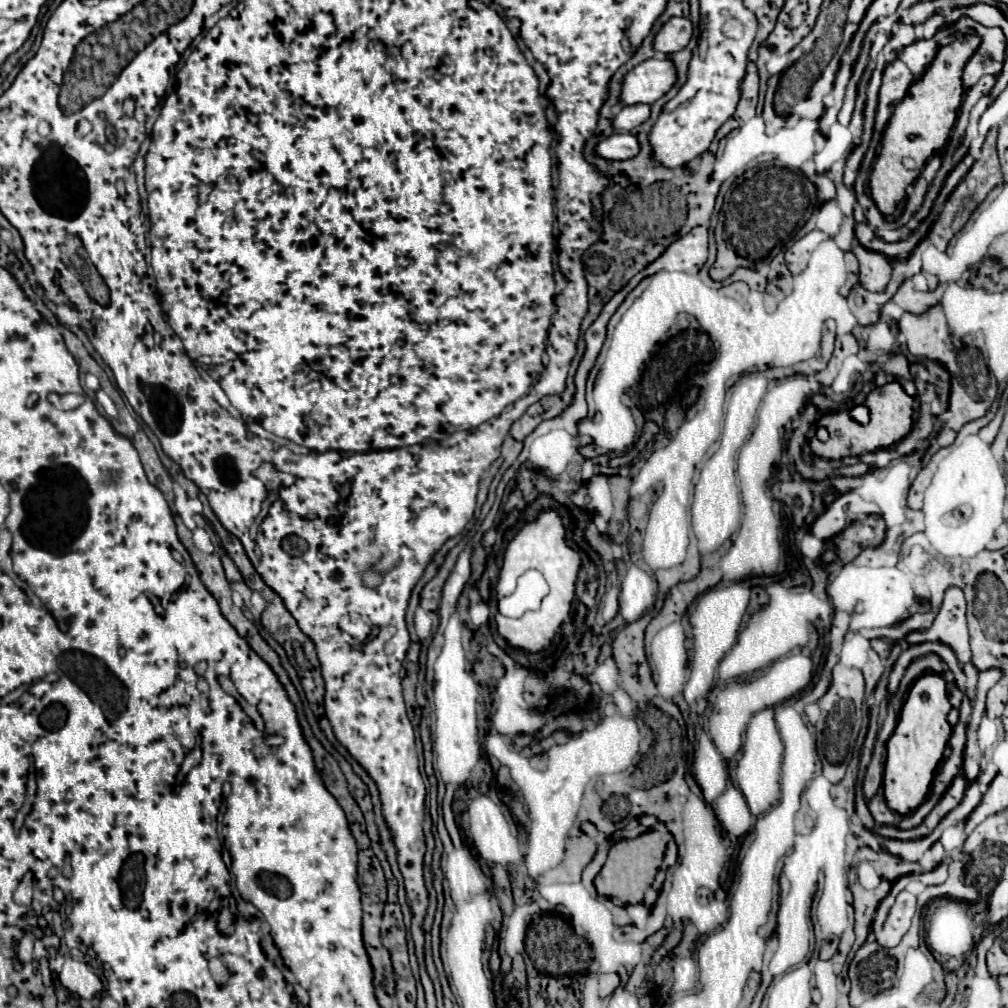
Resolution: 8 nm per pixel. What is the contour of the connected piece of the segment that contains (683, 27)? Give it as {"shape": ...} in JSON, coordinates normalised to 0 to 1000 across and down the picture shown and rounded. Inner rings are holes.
{"shape":[[[667,17],[663,23],[657,25],[657,29],[651,33],[647,47],[655,53],[671,53],[683,45],[687,37],[687,23],[685,19]]]}

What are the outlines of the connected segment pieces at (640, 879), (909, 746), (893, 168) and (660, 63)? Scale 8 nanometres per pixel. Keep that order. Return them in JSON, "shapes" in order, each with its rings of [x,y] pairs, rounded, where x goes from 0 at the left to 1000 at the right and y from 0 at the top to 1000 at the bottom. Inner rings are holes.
{"shapes":[[[[641,824],[629,832],[617,832],[609,836],[603,844],[603,852],[595,866],[589,872],[589,880],[593,888],[615,892],[617,896],[637,896],[639,884],[647,878],[649,868],[657,856],[661,836],[665,832],[665,826],[653,826],[653,824]]],[[[919,668],[911,672],[903,682],[901,691],[893,703],[891,719],[885,731],[881,733],[881,753],[877,763],[877,793],[885,805],[899,809],[917,795],[927,765],[931,761],[931,755],[935,753],[942,731],[942,719],[938,715],[942,703],[944,699],[940,695],[938,676],[935,674],[935,670]]],[[[962,33],[962,35],[956,35],[948,41],[944,41],[942,45],[933,47],[929,57],[925,59],[925,63],[915,72],[915,76],[911,76],[903,84],[897,98],[889,104],[889,108],[877,128],[873,154],[863,172],[865,197],[877,213],[885,213],[889,201],[899,193],[899,186],[911,176],[917,162],[937,146],[940,132],[946,126],[946,120],[950,116],[950,106],[954,104],[956,64],[962,59],[962,55],[970,49],[972,41],[974,39],[968,33]],[[899,156],[909,160],[909,168],[899,168],[895,164],[895,160]]],[[[643,59],[623,70],[617,78],[615,104],[649,102],[671,80],[671,68],[663,59]]]]}

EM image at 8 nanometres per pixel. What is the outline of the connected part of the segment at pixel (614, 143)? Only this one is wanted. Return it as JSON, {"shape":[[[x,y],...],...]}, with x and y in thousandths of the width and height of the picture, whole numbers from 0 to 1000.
{"shape":[[[609,132],[601,138],[597,138],[589,150],[597,158],[617,160],[617,158],[629,156],[635,150],[635,144],[633,144],[633,138],[625,132]]]}

